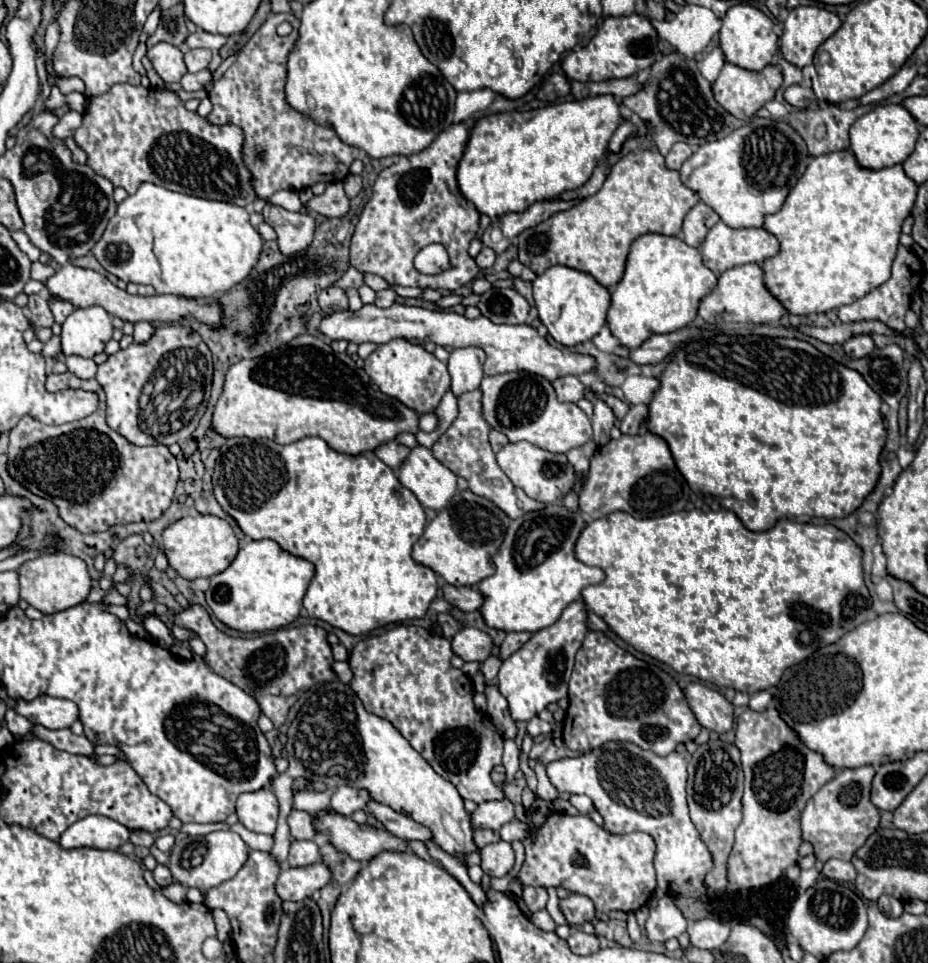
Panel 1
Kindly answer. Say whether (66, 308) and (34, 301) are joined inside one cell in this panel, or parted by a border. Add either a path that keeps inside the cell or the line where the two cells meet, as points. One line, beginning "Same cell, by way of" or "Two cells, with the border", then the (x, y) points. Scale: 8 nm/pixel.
Two cells, with the border (49, 297), (49, 306), (51, 307), (51, 312), (53, 313), (54, 321), (56, 323)

